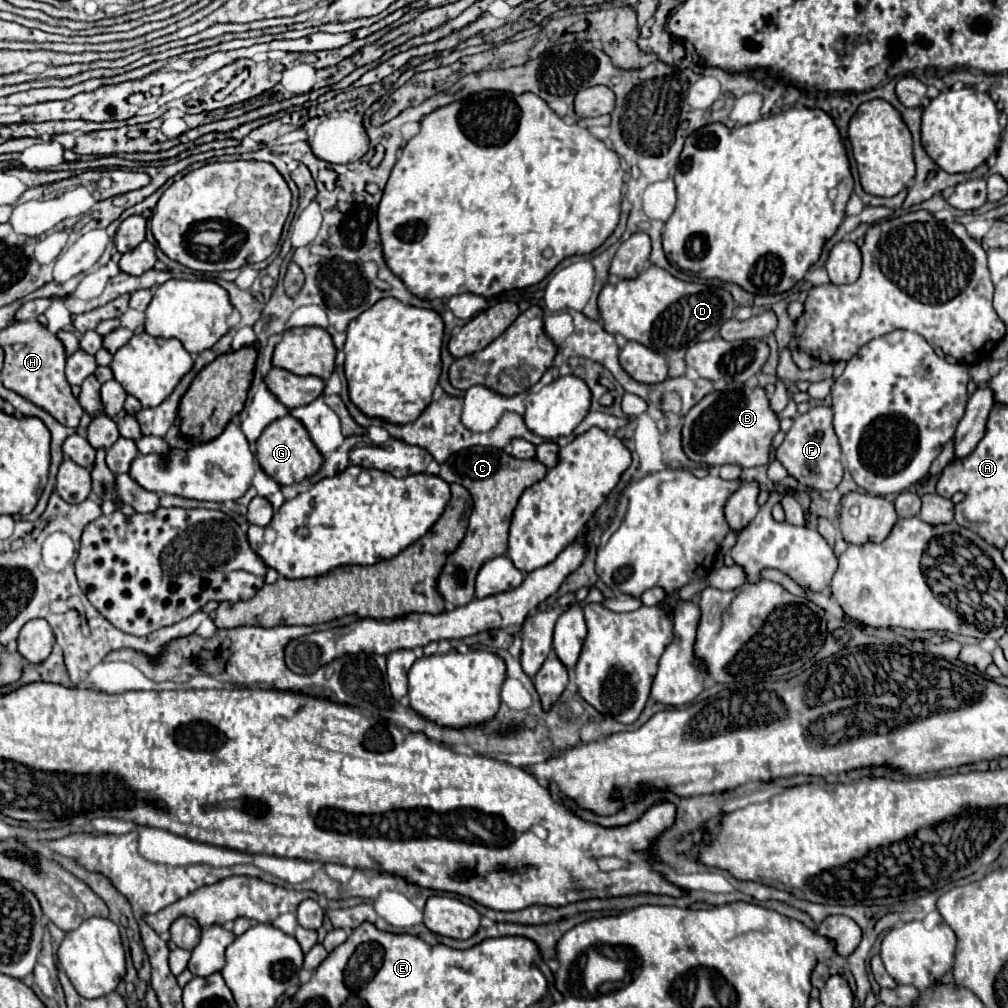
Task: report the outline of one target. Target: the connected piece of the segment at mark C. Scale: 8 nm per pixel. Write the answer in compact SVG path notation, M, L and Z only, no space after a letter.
M470 447L462 449L446 459L446 463L440 465L440 477L446 483L460 483L466 487L474 499L474 507L468 519L468 531L464 539L460 541L460 547L452 555L448 555L440 579L438 579L438 591L446 603L452 603L456 607L462 607L474 599L474 579L480 571L480 567L498 555L504 555L508 549L508 527L512 519L512 511L530 485L538 483L546 475L546 467L534 459L522 461L514 459L502 449L494 447Z

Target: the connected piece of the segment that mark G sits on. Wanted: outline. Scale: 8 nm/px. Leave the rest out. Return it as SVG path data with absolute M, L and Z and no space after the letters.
M286 415L286 417L280 417L276 421L272 421L264 431L262 435L258 437L258 443L256 443L256 457L262 465L262 469L274 479L278 481L280 485L292 485L292 483L298 483L306 477L312 477L324 457L320 455L320 451L316 449L316 445L312 443L306 427L292 415Z

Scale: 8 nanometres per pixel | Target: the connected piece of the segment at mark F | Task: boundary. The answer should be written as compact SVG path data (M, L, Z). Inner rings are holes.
M812 407L808 413L798 415L786 433L784 443L776 449L776 459L786 467L786 471L802 485L832 491L842 481L842 451L838 437L832 429L832 409L830 407Z

